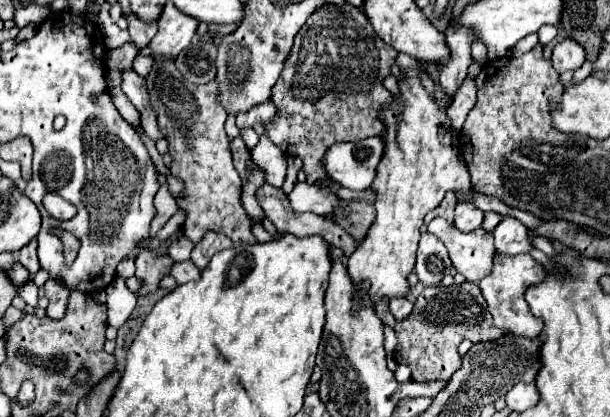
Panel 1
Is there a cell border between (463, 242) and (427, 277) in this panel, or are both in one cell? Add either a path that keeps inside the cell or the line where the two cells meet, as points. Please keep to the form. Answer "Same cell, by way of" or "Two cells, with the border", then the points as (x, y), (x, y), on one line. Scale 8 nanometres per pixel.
Two cells, with the border (428, 231), (431, 231), (434, 235), (437, 235), (437, 238), (440, 238), (441, 242), (445, 243), (453, 266)

